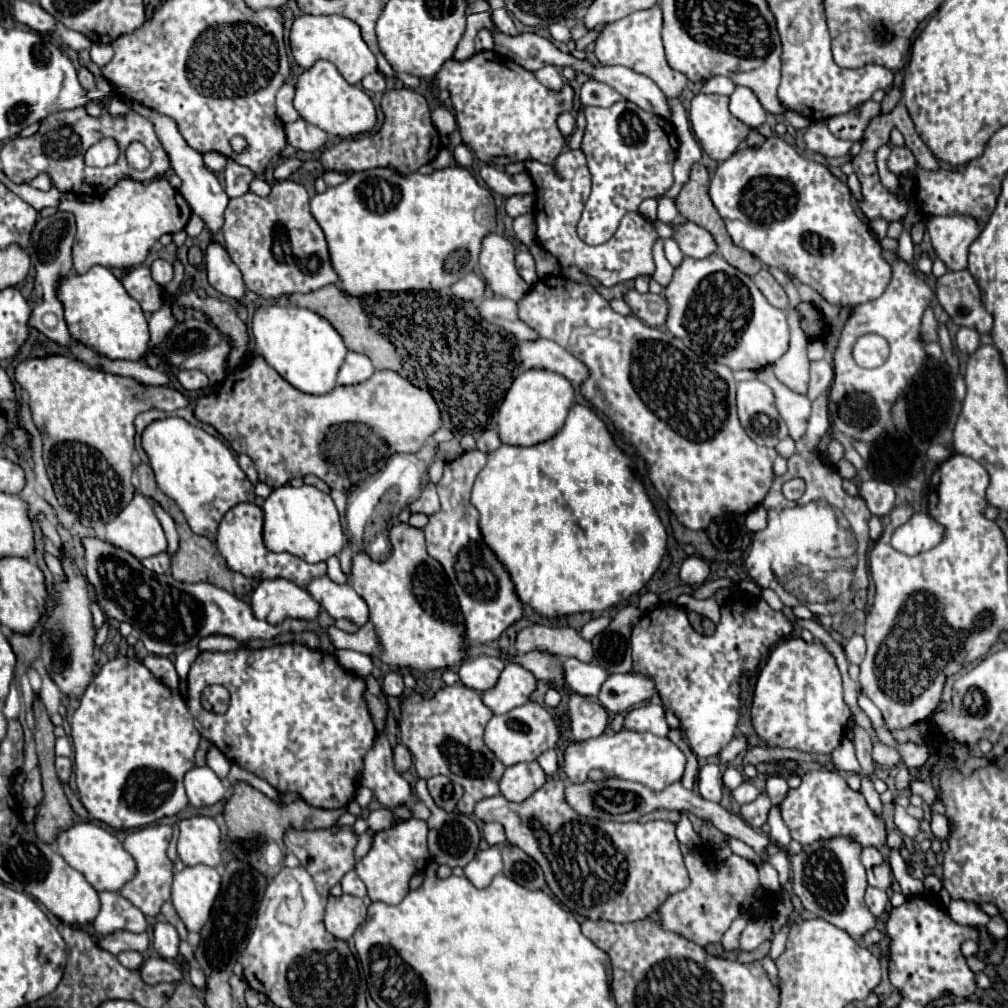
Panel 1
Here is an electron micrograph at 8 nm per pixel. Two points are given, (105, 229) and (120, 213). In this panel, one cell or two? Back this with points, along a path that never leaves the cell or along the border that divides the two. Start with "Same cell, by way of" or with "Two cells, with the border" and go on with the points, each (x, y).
Same cell, by way of (116, 227)

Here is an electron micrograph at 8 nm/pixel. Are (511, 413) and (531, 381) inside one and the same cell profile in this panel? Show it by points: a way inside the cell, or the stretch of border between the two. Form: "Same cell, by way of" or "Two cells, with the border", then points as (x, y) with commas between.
Same cell, by way of (511, 411)

